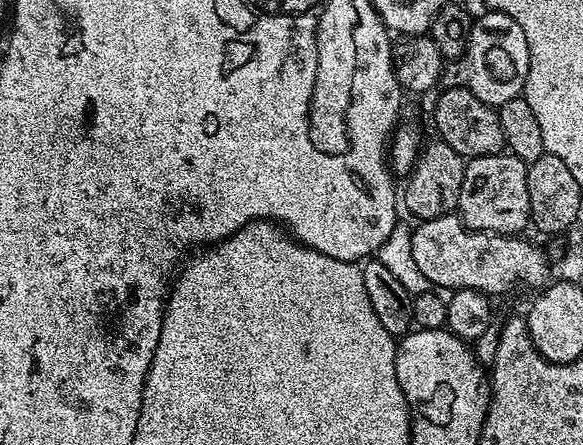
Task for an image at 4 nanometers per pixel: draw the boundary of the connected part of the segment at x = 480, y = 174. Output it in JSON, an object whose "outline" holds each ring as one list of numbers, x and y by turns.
{"outline":[[508,152,468,159,456,209,461,221,470,230,482,230,485,234,524,235,524,230,531,226,527,196,528,171,524,160]]}

